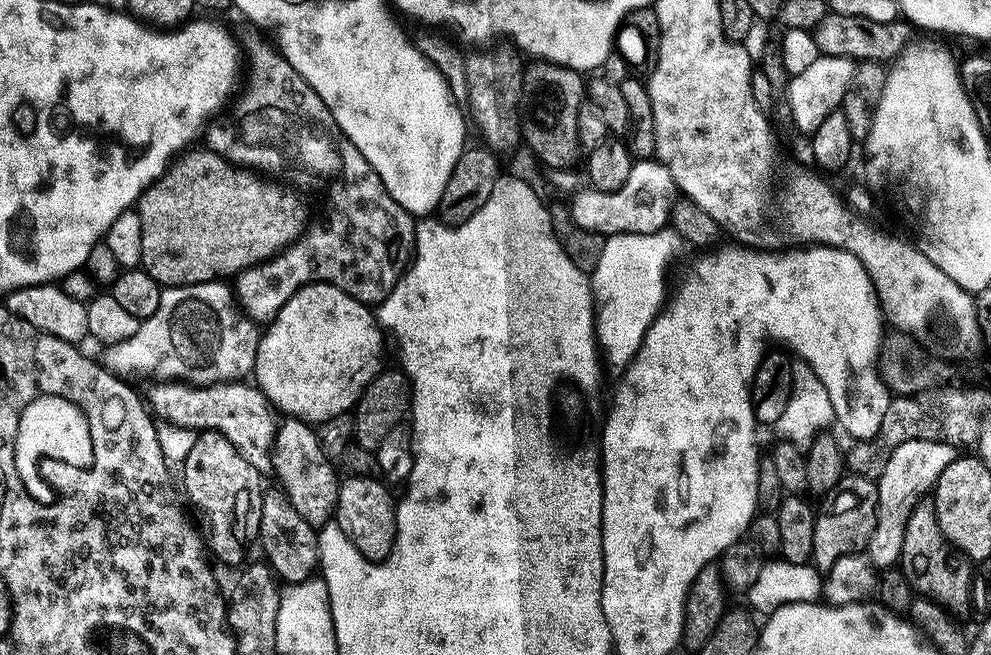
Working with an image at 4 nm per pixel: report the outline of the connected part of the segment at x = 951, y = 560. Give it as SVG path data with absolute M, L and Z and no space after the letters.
M921 498L906 522L906 538L902 542L902 554L898 561L900 571L906 574L913 593L937 600L953 614L968 612L972 603L973 561L963 552L953 548L938 524L933 501Z

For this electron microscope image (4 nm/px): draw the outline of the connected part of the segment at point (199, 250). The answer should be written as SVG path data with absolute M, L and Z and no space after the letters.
M200 147L185 151L183 154L175 157L172 163L168 165L168 169L142 193L138 201L138 211L142 218L142 258L140 263L144 271L150 274L150 278L157 280L164 288L177 288L187 284L201 284L211 280L223 281L225 278L235 277L237 272L242 272L245 268L254 268L257 264L263 264L284 251L288 245L296 243L297 238L304 233L310 224L308 208L300 201L298 193L291 192L290 189L283 188L280 184L275 184L272 181L275 179L265 178L259 171L237 166L229 162L221 153L215 150Z

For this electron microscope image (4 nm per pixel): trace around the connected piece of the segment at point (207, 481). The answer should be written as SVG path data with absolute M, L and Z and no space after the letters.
M201 431L197 436L200 437L193 442L192 449L184 460L184 486L189 498L204 511L204 516L208 519L208 536L212 539L211 555L218 556L224 564L236 564L244 556L244 543L247 540L255 541L260 534L262 502L266 491L265 485L260 485L262 473L249 460L242 458L242 454L238 454L238 450L221 432Z

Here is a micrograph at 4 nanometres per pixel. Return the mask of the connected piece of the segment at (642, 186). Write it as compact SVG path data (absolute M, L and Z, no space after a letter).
M653 158L636 160L623 186L613 192L603 192L591 186L584 186L571 197L570 215L572 221L602 237L616 236L619 232L630 234L654 234L669 223L674 207L674 185L666 165Z

